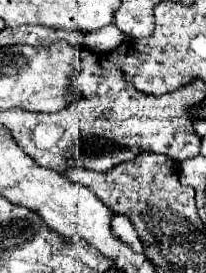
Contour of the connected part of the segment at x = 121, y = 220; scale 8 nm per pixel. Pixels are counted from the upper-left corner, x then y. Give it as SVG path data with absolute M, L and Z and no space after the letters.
M115 215L113 221L111 221L111 227L113 227L115 235L117 235L121 241L129 245L135 253L143 253L141 239L137 237L137 233L135 233L131 221L129 221L125 215Z

